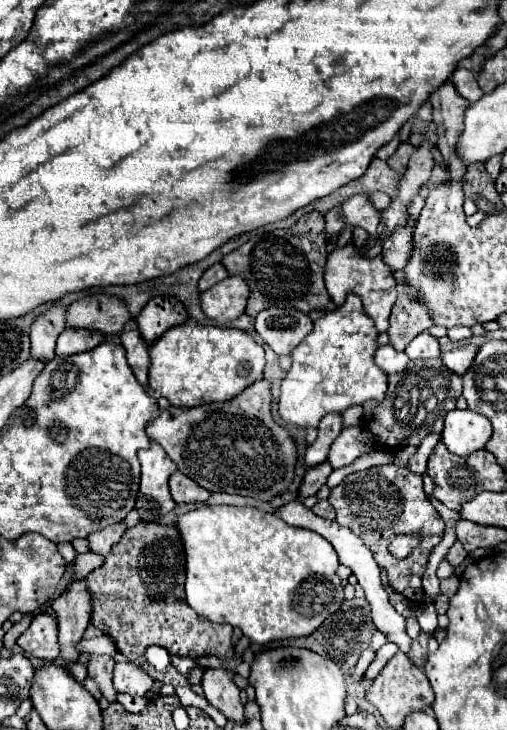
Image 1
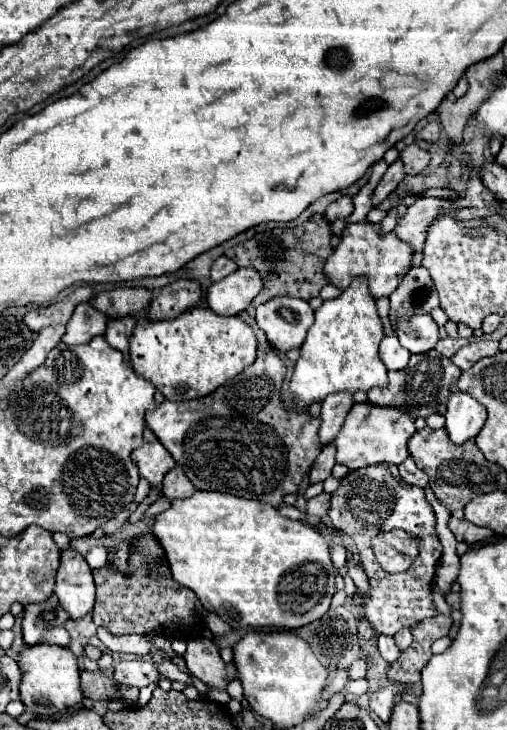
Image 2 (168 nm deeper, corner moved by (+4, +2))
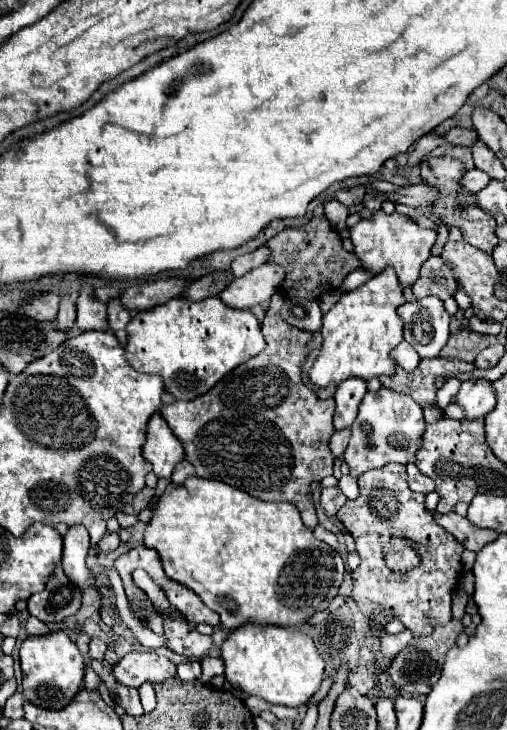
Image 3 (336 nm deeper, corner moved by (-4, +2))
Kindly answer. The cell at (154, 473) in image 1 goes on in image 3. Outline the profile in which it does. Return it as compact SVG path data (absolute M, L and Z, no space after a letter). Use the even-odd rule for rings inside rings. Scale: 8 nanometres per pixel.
M154 413L148 421L148 439L142 447L142 457L152 465L158 477L170 477L180 459L184 459L184 449L174 437L160 413Z

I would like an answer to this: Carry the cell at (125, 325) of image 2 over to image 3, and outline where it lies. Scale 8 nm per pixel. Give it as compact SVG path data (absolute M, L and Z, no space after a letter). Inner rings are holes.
M120 299L108 301L108 323L110 323L110 329L114 331L114 335L118 337L122 347L126 345L126 325L130 323L130 319L132 319L132 311L124 309Z

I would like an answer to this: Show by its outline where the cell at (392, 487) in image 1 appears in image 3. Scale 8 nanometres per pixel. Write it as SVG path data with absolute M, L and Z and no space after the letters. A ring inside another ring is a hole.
M388 463L384 469L374 469L374 471L362 473L358 477L358 485L360 485L360 495L354 501L348 499L344 503L344 507L336 513L336 517L348 529L348 533L354 537L356 551L360 555L360 565L358 565L358 569L352 571L352 581L354 581L352 599L356 601L358 609L366 617L398 619L406 629L412 631L414 637L426 637L428 633L432 633L432 629L436 629L436 625L446 625L448 621L452 621L452 591L460 581L460 573L462 573L460 555L464 551L464 545L460 545L460 541L456 541L456 537L452 537L444 527L436 525L434 513L430 513L424 503L426 495L414 493L408 487L408 475L406 475L404 465ZM390 535L400 535L400 537L410 539L411 545L422 557L422 563L414 571L394 573L386 567L382 547L390 541Z

